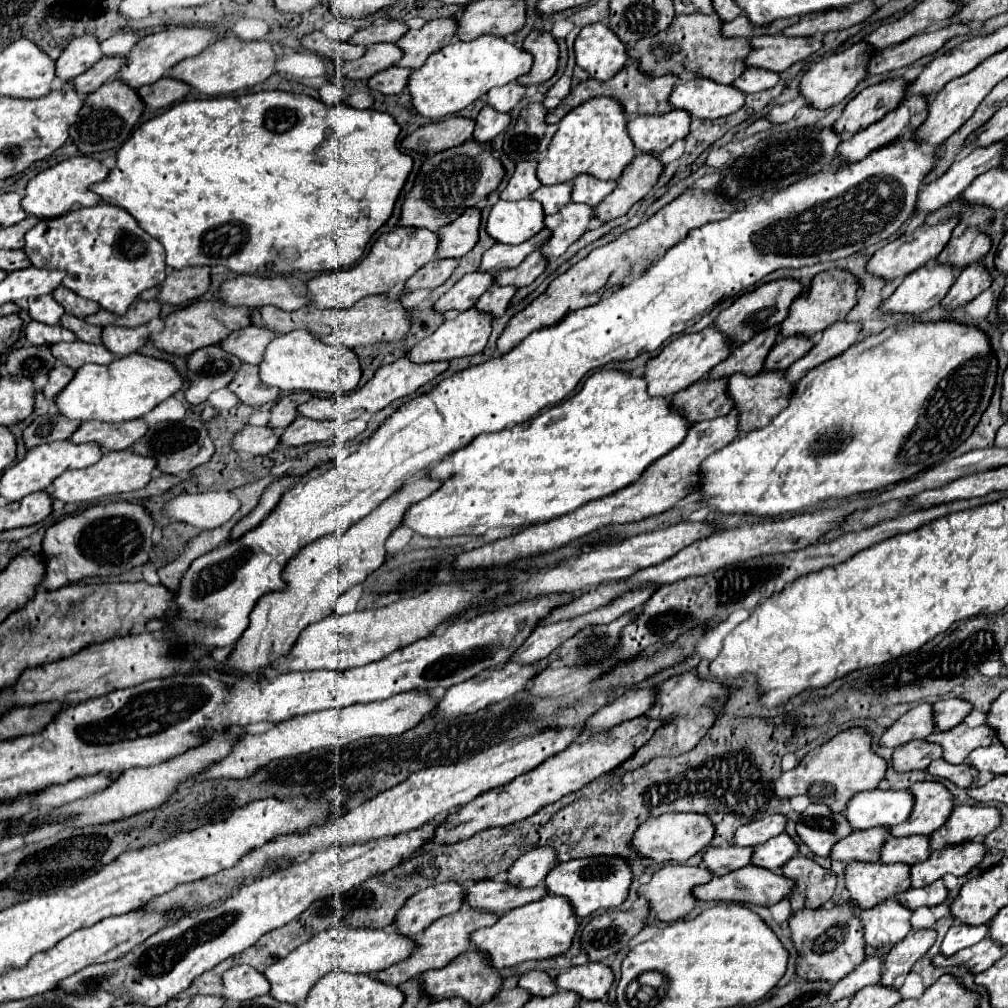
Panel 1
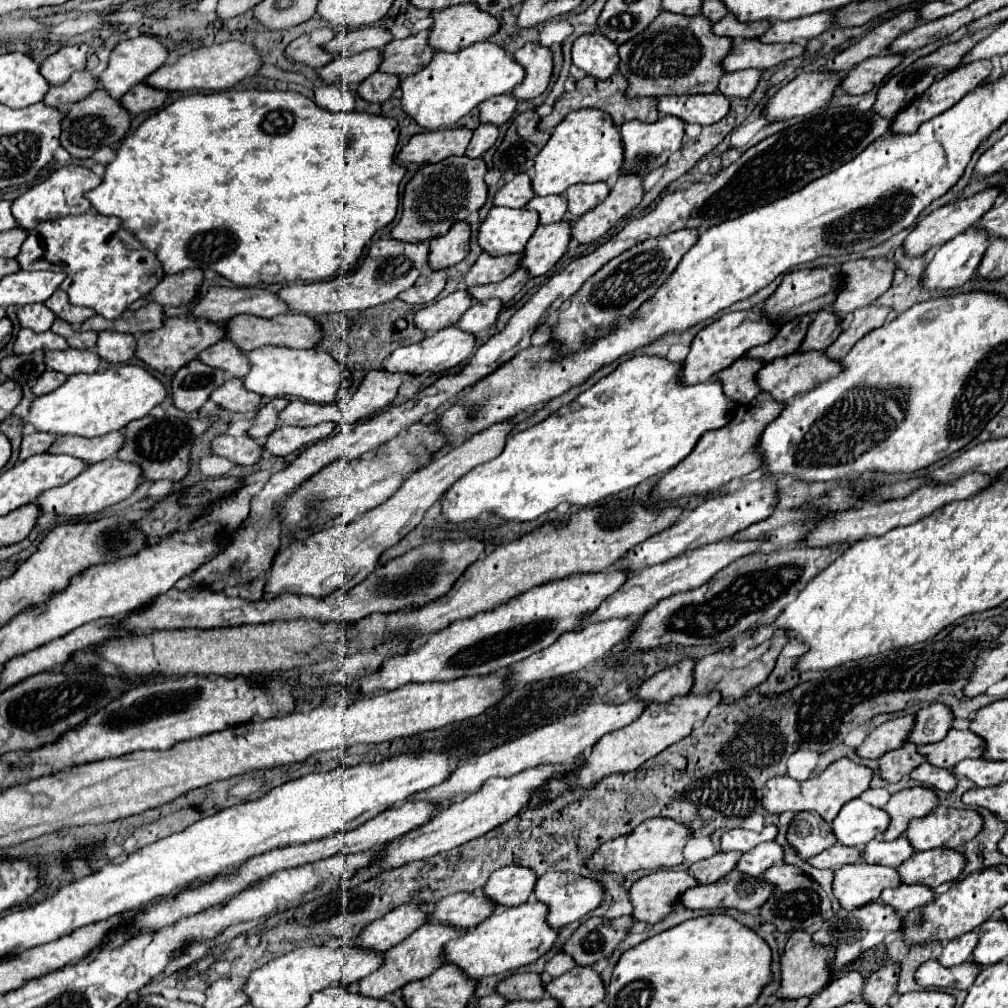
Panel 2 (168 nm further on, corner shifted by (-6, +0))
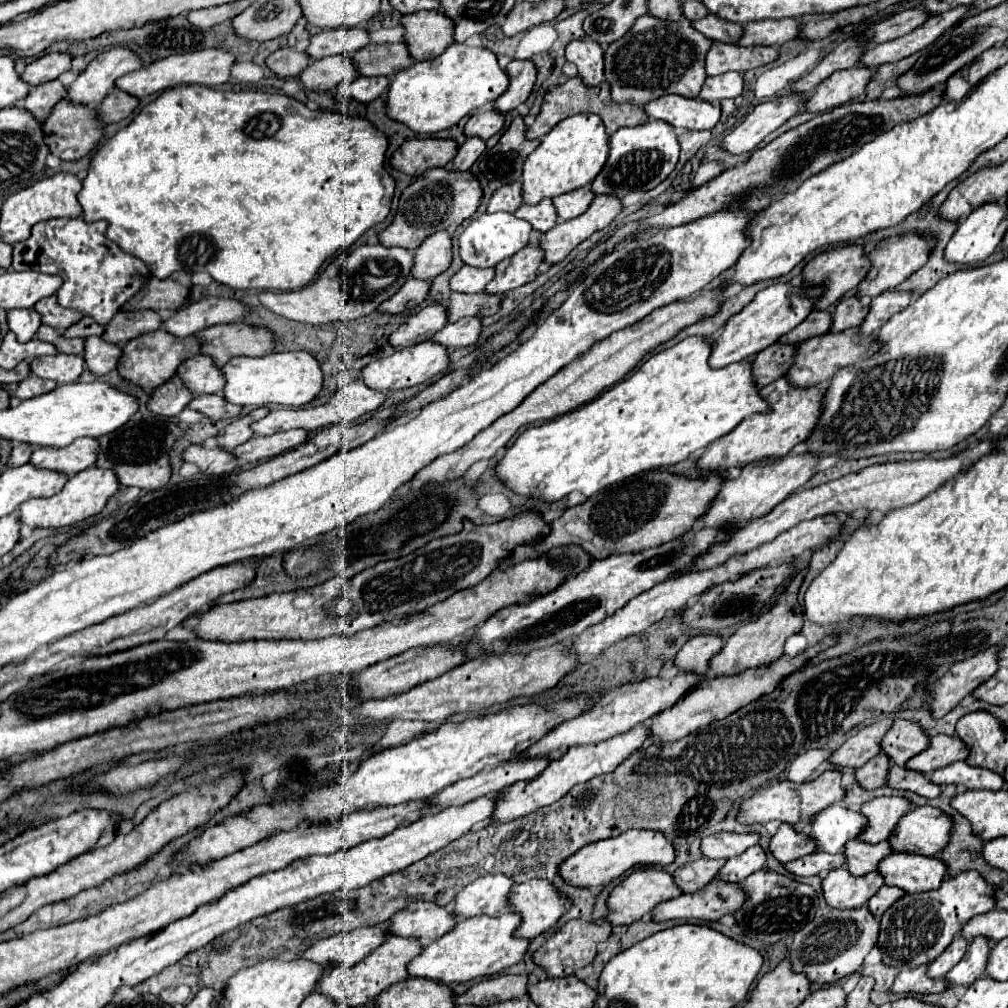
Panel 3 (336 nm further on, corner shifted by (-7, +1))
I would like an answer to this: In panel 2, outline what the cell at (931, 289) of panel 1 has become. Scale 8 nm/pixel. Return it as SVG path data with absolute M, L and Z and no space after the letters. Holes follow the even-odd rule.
M969 227L965 233L949 239L927 265L923 287L947 291L963 285L979 267L989 243L991 235L979 227Z

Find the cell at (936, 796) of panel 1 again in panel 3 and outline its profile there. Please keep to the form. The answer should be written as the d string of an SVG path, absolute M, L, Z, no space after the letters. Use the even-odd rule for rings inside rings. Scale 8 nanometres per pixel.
M890 796L890 798L876 798L872 802L866 802L862 806L862 814L870 818L870 824L866 826L866 832L862 832L862 840L868 840L870 844L878 844L882 840L888 840L894 832L894 826L898 820L910 812L914 804L904 796Z

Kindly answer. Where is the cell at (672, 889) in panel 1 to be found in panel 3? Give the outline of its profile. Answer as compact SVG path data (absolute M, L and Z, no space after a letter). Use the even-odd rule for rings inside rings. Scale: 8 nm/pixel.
M636 870L632 872L622 884L618 884L610 898L608 898L608 908L610 908L610 916L608 920L618 926L618 924L632 924L632 922L638 922L644 914L650 914L660 902L664 900L670 900L670 898L676 898L682 890L678 888L678 884L674 882L672 874L668 874L666 870Z

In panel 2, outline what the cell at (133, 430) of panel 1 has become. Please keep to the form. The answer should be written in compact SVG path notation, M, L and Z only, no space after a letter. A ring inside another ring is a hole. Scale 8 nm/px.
M121 431L107 433L101 437L93 437L93 439L57 437L55 443L47 449L47 453L71 455L71 457L85 461L87 465L93 465L93 463L99 463L103 459L115 457L115 453L117 453L117 449L121 449L121 445L123 445L123 433Z

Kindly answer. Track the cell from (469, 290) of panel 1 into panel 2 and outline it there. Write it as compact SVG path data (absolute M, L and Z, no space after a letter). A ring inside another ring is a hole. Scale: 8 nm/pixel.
M465 289L455 291L423 309L419 309L413 317L415 327L425 333L435 333L445 327L455 325L455 321L473 305L473 299L467 295Z

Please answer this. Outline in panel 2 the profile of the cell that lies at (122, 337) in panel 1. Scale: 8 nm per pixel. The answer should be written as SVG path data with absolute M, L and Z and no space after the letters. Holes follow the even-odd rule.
M101 331L97 335L97 355L111 365L125 365L135 355L135 337L115 331Z

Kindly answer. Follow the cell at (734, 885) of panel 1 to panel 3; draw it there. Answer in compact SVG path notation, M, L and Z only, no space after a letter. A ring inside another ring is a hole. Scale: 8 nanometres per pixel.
M714 878L702 890L694 894L680 894L678 898L666 900L654 908L654 920L720 920L724 914L734 914L746 902L746 892L740 884L722 882Z

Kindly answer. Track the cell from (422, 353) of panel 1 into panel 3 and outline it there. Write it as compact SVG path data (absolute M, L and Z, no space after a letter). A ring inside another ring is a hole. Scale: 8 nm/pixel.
M426 340L426 342L414 344L410 348L402 348L388 358L380 358L376 362L370 362L362 370L362 380L364 380L364 384L368 384L372 388L388 392L388 390L400 390L400 388L408 388L408 386L414 386L414 384L428 382L430 378L442 374L448 366L450 366L448 348L444 344L434 342L434 340Z

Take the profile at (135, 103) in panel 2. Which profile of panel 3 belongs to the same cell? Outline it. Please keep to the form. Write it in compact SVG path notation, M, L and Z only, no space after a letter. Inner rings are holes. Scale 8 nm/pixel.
M114 88L114 92L110 92L110 96L106 96L106 100L98 106L98 114L104 124L112 124L128 118L138 104L138 98L120 88Z

